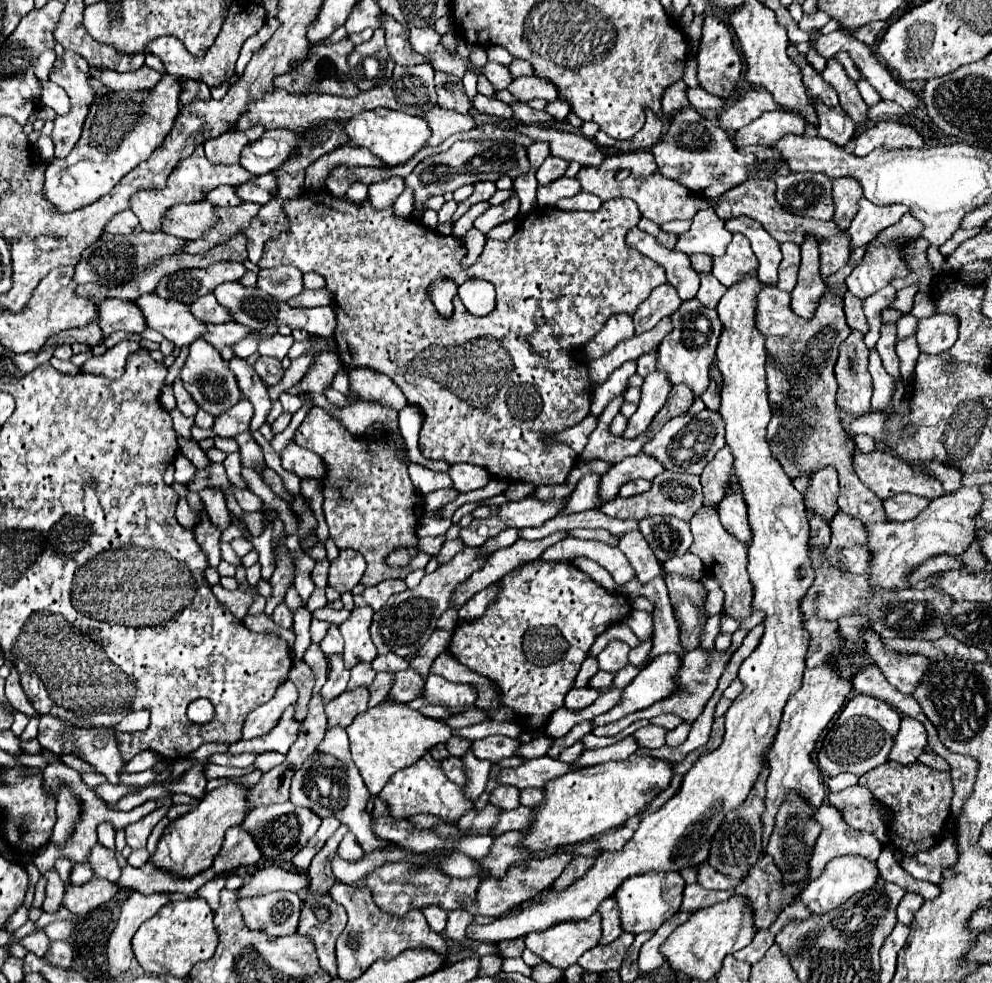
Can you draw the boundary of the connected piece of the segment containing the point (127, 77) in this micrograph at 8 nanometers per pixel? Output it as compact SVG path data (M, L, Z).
M143 65L137 71L129 71L129 73L95 71L93 77L101 79L113 91L119 91L119 89L121 91L151 91L161 81L161 73L149 69L147 65Z

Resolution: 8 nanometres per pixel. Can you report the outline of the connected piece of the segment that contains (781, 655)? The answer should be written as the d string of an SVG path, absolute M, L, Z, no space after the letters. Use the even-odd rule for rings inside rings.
M745 275L743 281L731 285L727 289L727 293L723 295L723 299L719 301L717 313L719 319L723 323L723 333L721 333L721 341L717 347L717 367L723 375L723 391L721 391L721 409L719 413L725 419L725 429L727 429L727 445L731 447L731 453L735 457L733 469L735 469L735 477L739 483L739 489L745 497L747 509L749 509L749 523L751 523L751 531L753 531L753 541L749 545L749 575L751 575L751 583L755 585L755 595L753 595L753 609L761 609L765 613L765 633L763 639L759 643L759 647L743 661L741 669L739 669L739 679L745 685L743 695L739 695L739 699L733 701L733 705L729 707L727 715L725 715L725 737L723 743L711 751L701 755L693 767L689 769L689 773L683 779L683 785L679 789L679 793L675 797L669 799L669 803L665 807L661 807L657 813L645 815L643 821L639 823L639 829L635 831L633 839L617 853L601 853L595 859L595 865L587 871L587 875L583 875L581 879L577 879L573 885L569 885L563 891L549 891L547 895L539 895L531 901L529 907L517 911L509 911L507 915L495 919L493 923L487 925L477 925L471 923L465 931L465 939L471 943L499 943L499 941L507 941L507 939L517 939L517 937L525 937L527 933L541 933L557 923L563 921L577 921L577 919L587 919L591 913L597 911L599 903L607 897L611 897L615 893L615 887L619 887L619 883L623 883L623 879L631 877L631 875L641 875L641 873L649 873L649 871L661 871L661 873L669 873L669 871L681 871L689 865L701 865L707 859L707 851L709 851L709 843L711 843L711 835L717 831L719 823L723 821L723 817L727 815L727 811L739 807L759 771L763 769L763 755L767 753L767 749L771 747L773 739L775 739L775 731L779 731L779 719L783 715L783 703L787 703L787 699L799 689L803 671L805 671L805 653L809 647L809 633L803 629L803 613L801 613L801 599L805 597L807 589L811 587L813 579L815 579L815 571L811 565L811 557L809 557L809 519L805 513L805 505L803 505L803 495L799 495L799 491L793 487L791 479L785 475L785 471L781 469L781 465L777 463L777 459L771 455L767 439L765 439L765 429L769 425L769 419L773 415L771 405L767 401L767 381L765 381L765 363L767 363L767 349L765 349L765 339L763 335L757 331L755 327L755 295L759 293L759 289L763 289L765 285L757 281L757 275Z

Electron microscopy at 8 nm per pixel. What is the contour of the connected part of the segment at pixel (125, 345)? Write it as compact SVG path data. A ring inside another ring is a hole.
M121 341L115 347L107 349L103 355L91 357L83 365L83 371L85 373L93 373L93 375L103 375L103 377L109 377L109 379L117 379L123 373L123 369L125 369L127 355L133 353L135 349L139 349L139 343Z

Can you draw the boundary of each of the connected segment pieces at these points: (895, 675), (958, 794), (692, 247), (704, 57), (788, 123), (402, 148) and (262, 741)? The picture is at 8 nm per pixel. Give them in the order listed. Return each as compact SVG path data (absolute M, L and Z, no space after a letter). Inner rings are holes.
M863 629L863 639L867 641L869 655L877 661L879 669L887 679L901 691L901 693L913 693L921 675L927 671L927 659L923 655L903 655L885 649L881 637L873 629Z
M931 729L931 735L935 735L935 739L931 739L931 751L941 755L943 759L947 759L947 763L951 765L951 781L953 781L953 799L951 799L951 815L953 819L959 817L959 811L963 807L963 799L967 799L967 793L971 793L971 783L975 781L975 759L971 759L969 755L959 755L959 753L949 753L947 747L943 747L939 743L937 731Z
M703 209L695 213L691 229L679 235L679 243L675 249L687 255L709 253L717 257L725 253L727 245L731 243L731 237L733 235L725 229L725 221L719 219L713 209Z
M705 17L703 21L703 37L697 49L697 79L699 79L699 87L705 89L707 93L719 95L723 99L727 99L733 89L737 87L737 81L743 73L743 65L741 65L741 57L739 51L733 45L733 35L729 31L729 27L719 19L719 17Z
M775 109L775 111L763 113L753 123L737 129L731 141L735 147L747 147L755 143L771 145L775 143L775 139L781 139L787 133L793 133L793 135L805 133L805 121L791 111Z
M373 109L353 115L347 121L345 131L355 145L369 149L373 155L381 157L389 167L401 165L407 159L411 159L427 143L427 135L431 135L431 129L427 127L425 119L401 111L387 111L387 109Z
M289 707L285 713L283 713L283 719L279 721L279 725L263 735L263 737L257 737L257 739L251 739L251 741L239 741L235 745L231 745L231 753L267 753L267 751L275 751L275 753L281 753L281 755L287 755L289 747L295 743L295 735L299 733L299 727L301 723L295 723L293 721L293 707Z

